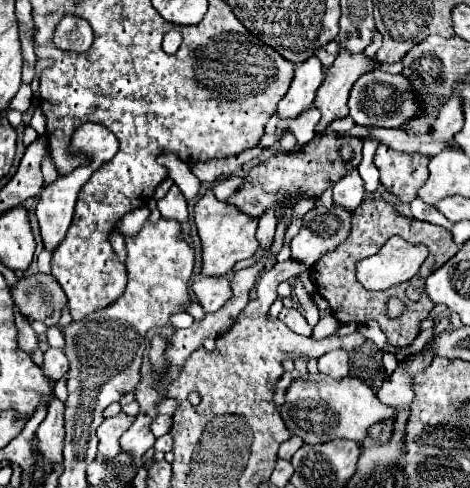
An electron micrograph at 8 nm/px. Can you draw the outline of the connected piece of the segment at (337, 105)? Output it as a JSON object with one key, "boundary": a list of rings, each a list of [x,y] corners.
{"boundary":[[[339,50],[331,70],[329,78],[323,80],[321,88],[317,90],[315,106],[321,110],[321,124],[317,124],[317,132],[325,130],[329,122],[337,118],[345,118],[349,114],[349,92],[353,84],[367,72],[377,68],[377,60],[365,56],[365,52],[353,54],[349,50]]]}

